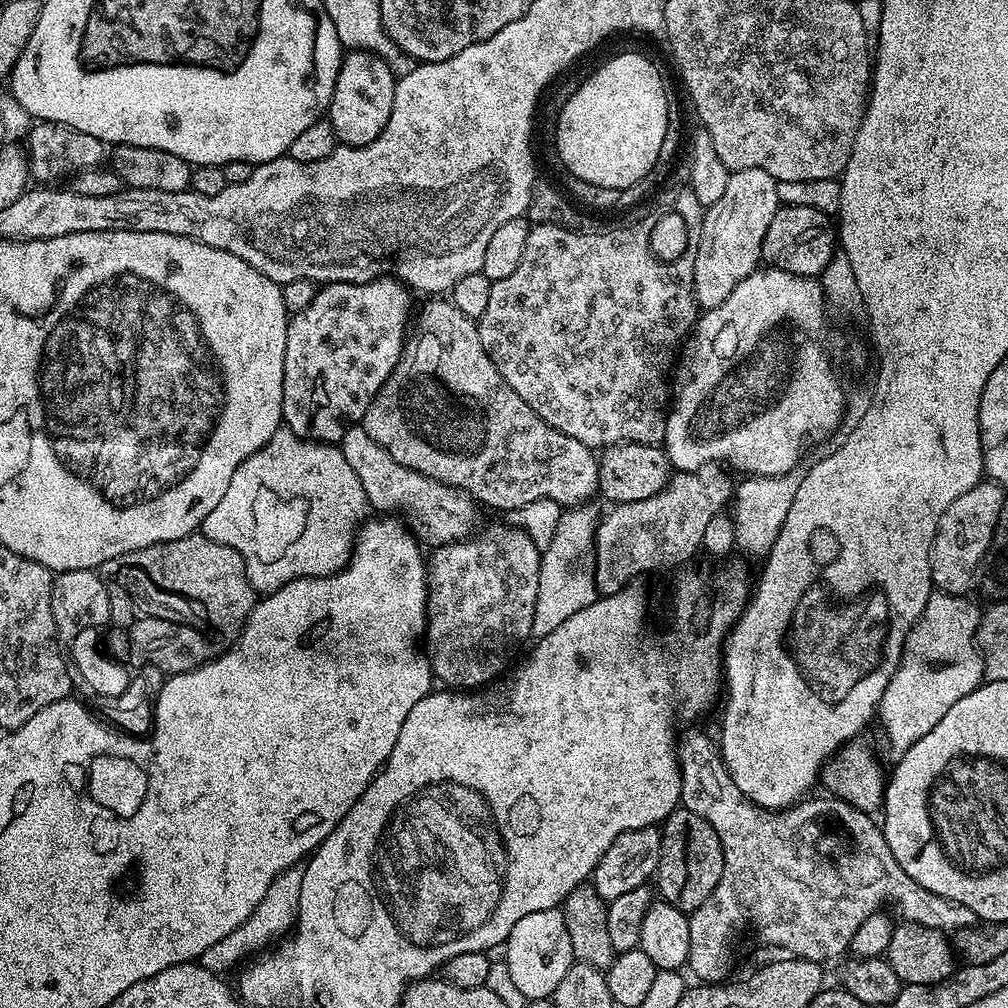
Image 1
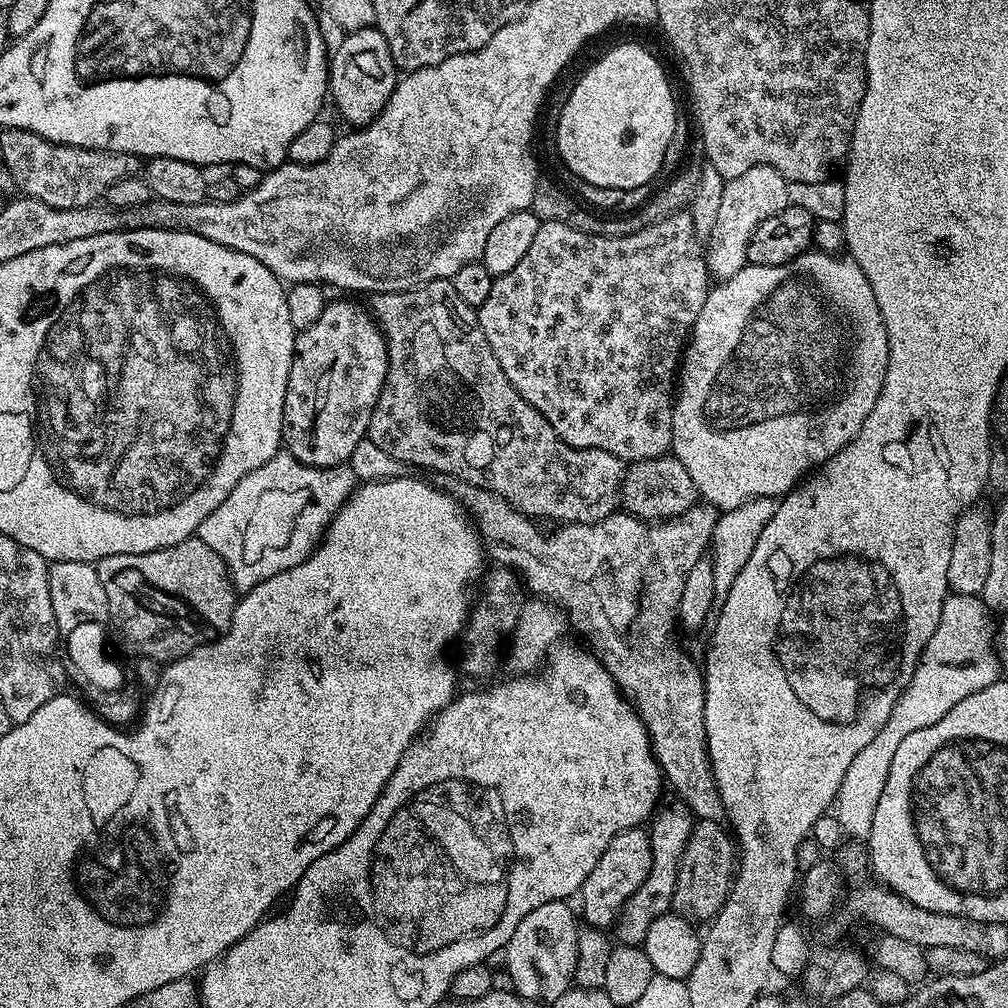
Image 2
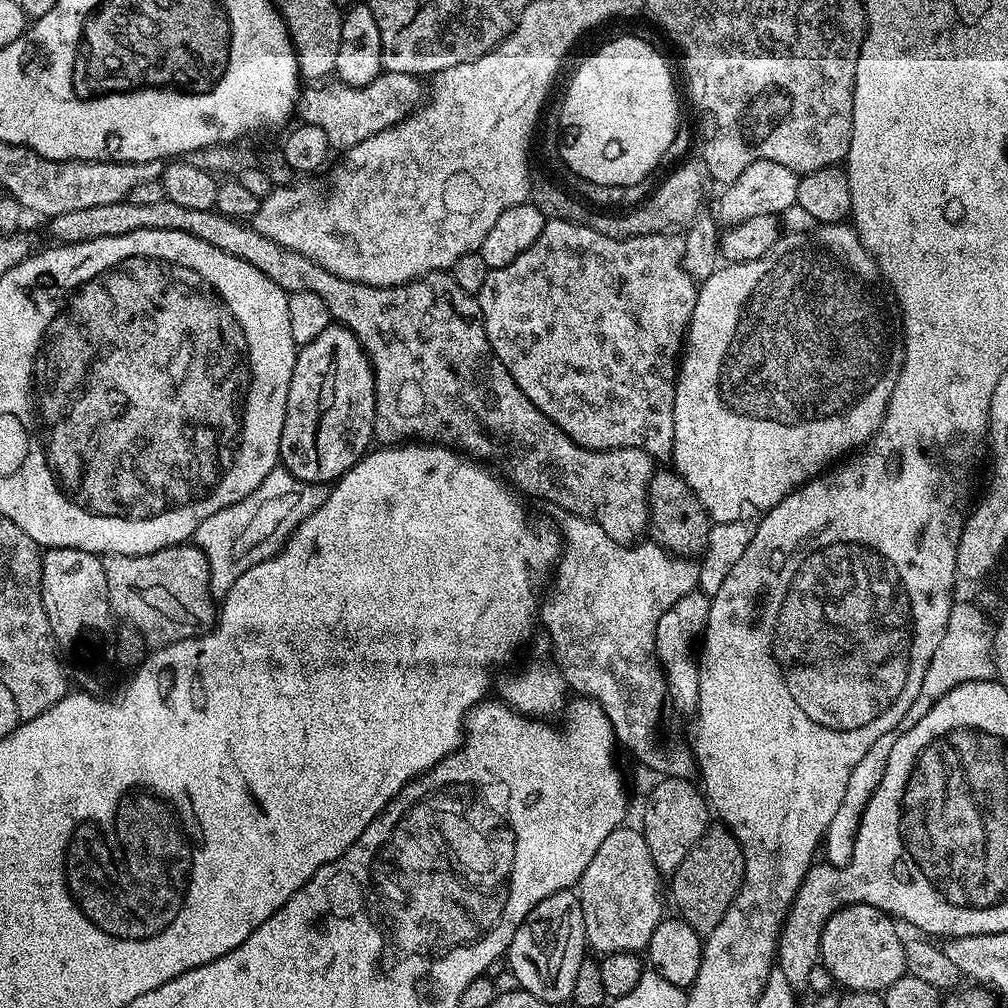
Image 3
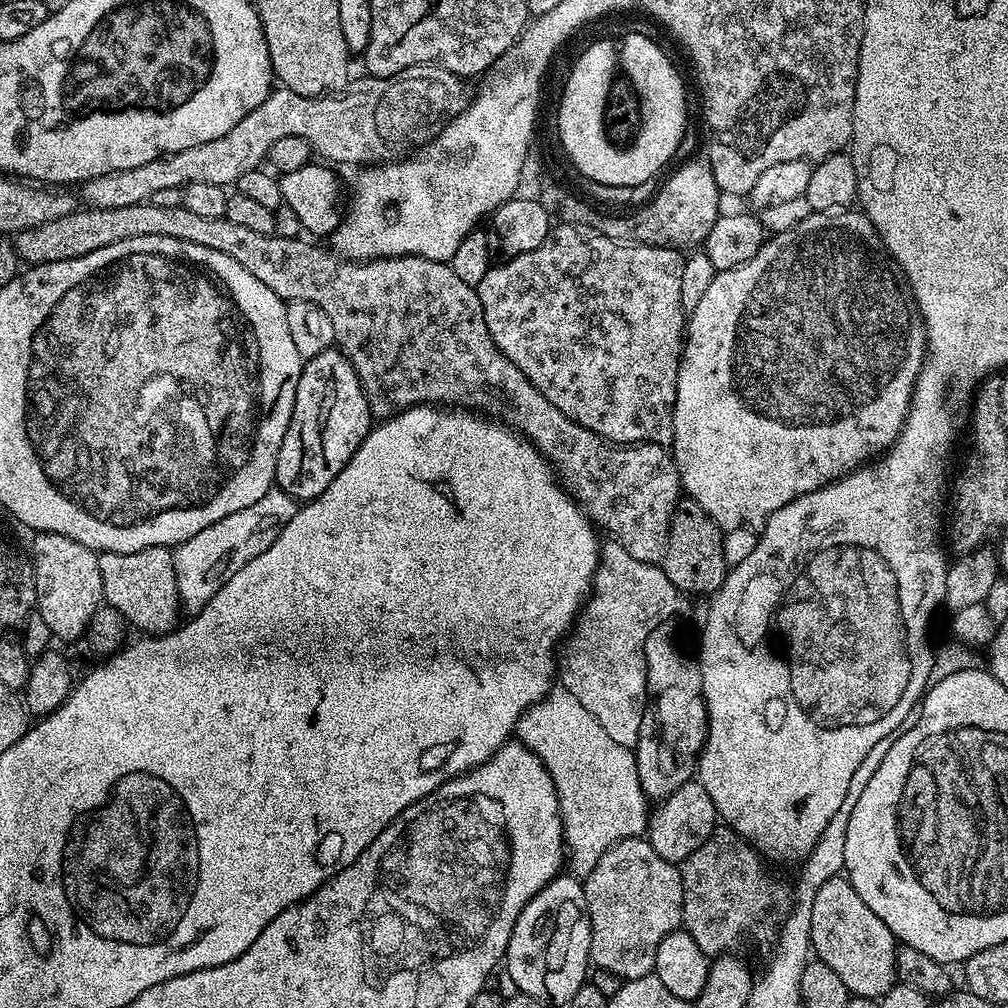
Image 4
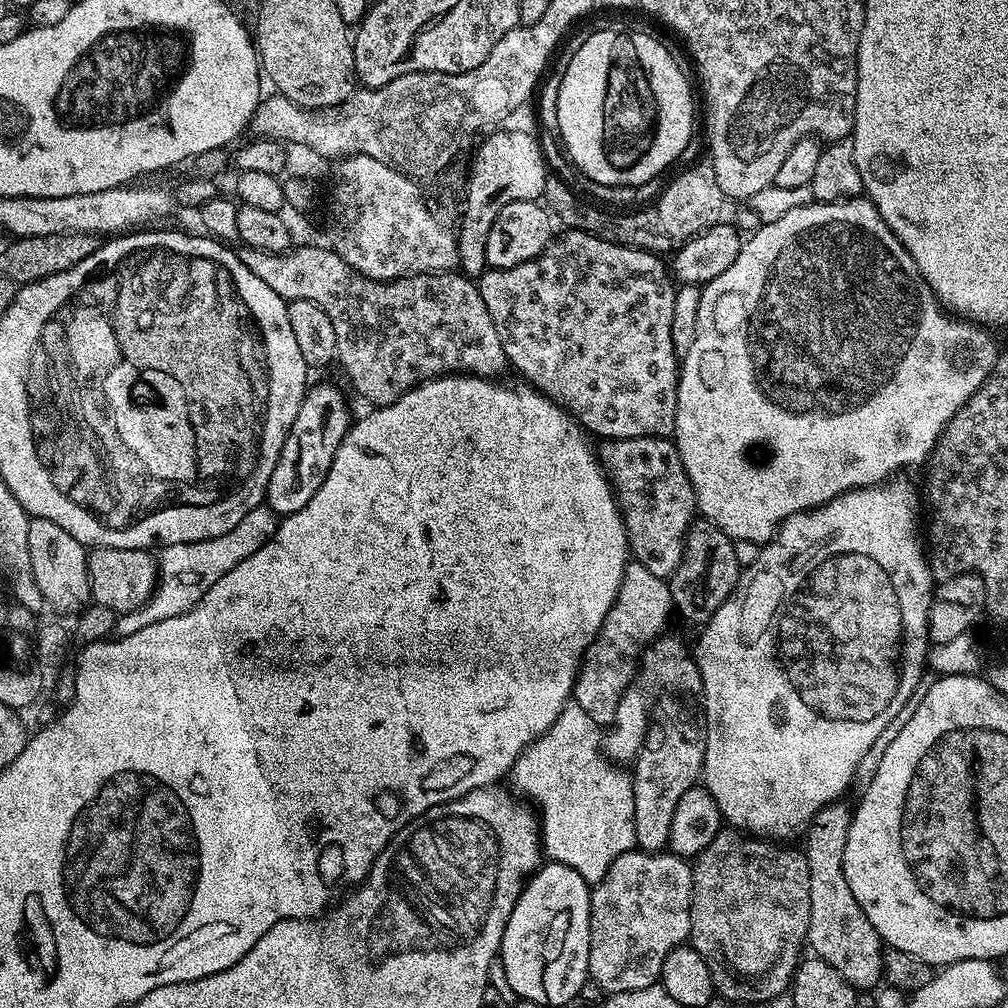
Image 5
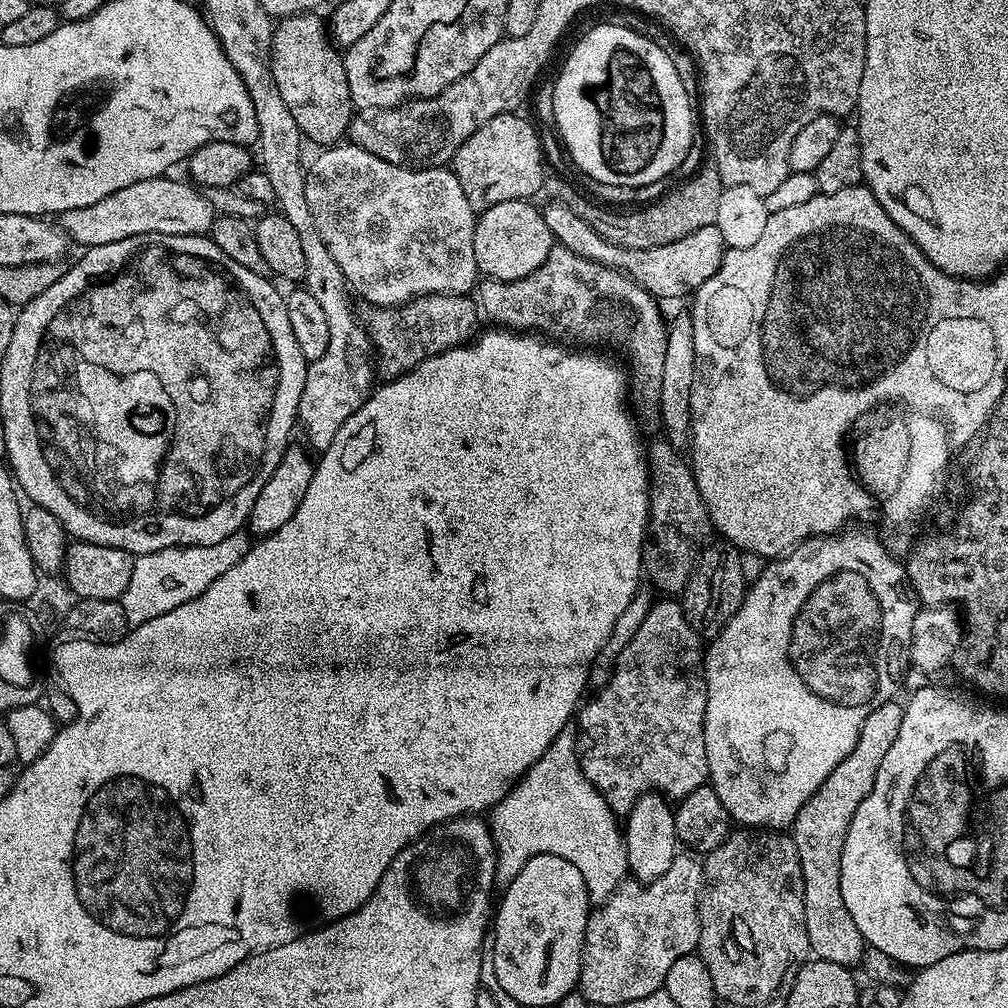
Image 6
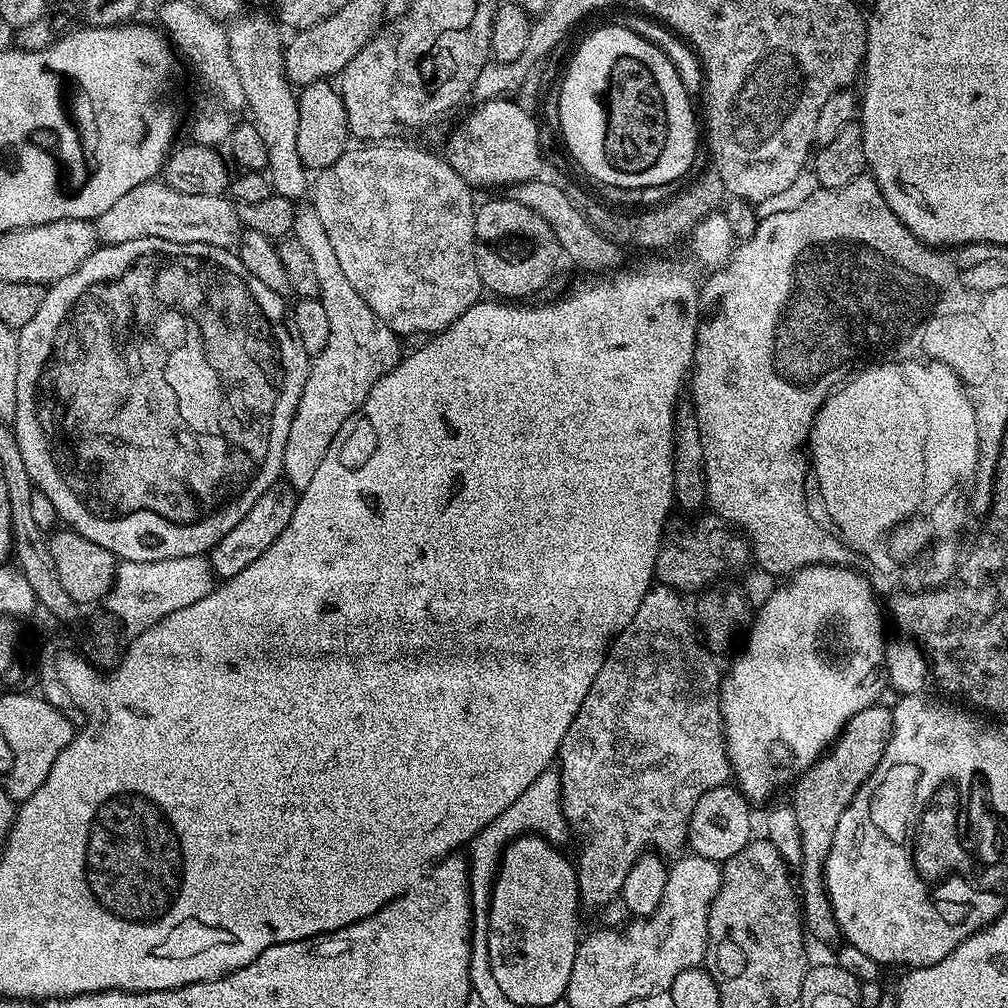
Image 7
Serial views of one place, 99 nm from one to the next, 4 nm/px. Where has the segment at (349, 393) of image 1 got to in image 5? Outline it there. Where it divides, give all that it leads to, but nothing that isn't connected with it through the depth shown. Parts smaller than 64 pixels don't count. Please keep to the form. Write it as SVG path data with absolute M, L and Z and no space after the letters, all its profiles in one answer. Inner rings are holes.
M313 383L302 398L302 406L298 406L294 426L290 426L286 434L286 442L278 454L274 474L270 474L270 482L264 491L267 507L277 517L283 518L302 510L302 506L306 506L306 502L314 498L349 427L348 404L344 401L343 394L332 384Z

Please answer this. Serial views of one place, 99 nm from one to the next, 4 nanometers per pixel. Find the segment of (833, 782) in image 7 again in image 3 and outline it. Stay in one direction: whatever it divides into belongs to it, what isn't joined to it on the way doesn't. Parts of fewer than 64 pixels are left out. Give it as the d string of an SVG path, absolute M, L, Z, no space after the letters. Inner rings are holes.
M846 904L839 908L831 918L824 923L820 935L819 963L832 975L837 985L847 991L874 991L883 994L886 989L898 978L906 974L906 954L904 953L904 940L898 929L897 921L887 916L869 904Z

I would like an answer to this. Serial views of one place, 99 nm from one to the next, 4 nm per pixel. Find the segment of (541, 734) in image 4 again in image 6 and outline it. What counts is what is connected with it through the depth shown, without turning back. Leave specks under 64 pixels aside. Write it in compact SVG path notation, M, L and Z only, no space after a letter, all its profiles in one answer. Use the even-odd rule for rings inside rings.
M568 730L560 732L558 738L546 746L546 754L542 754L542 758L538 758L538 762L534 762L534 766L530 766L530 770L526 770L516 785L491 809L490 827L496 847L494 880L497 885L507 886L518 870L530 862L530 858L538 854L554 854L554 858L566 858L570 866L578 866L578 874L582 874L582 882L586 882L589 901L599 906L606 903L610 894L614 894L614 890L629 875L628 855L618 817L595 784L586 778L580 765L580 755L576 753L576 736L570 733Z

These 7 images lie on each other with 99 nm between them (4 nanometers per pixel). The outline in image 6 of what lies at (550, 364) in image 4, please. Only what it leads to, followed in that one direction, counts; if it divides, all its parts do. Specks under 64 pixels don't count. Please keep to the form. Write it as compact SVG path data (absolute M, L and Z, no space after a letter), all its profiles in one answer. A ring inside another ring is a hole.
M554 246L550 254L546 254L546 262L542 262L542 266L534 270L534 274L526 274L526 278L506 281L484 278L479 281L479 292L479 311L487 319L489 316L493 325L517 332L543 334L545 337L555 338L560 342L581 340L584 343L581 345L584 346L600 346L596 344L604 344L607 340L612 344L617 344L628 355L626 368L630 373L631 407L644 416L655 417L657 415L662 394L662 366L666 362L668 324L666 316L664 320L663 314L660 313L659 306L661 305L657 297L652 296L642 286L638 286L629 276L616 268L602 266L590 258L582 258L574 254L574 250Z

